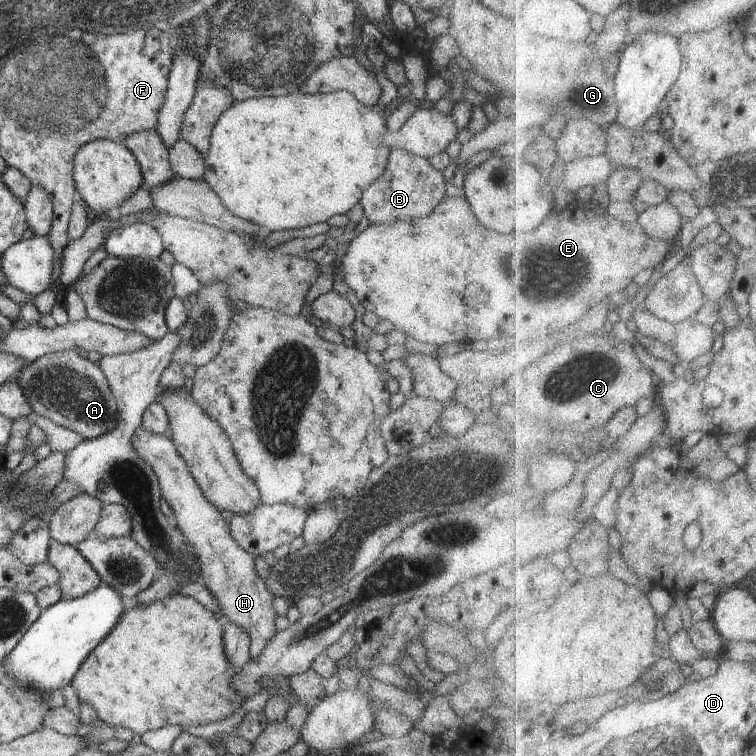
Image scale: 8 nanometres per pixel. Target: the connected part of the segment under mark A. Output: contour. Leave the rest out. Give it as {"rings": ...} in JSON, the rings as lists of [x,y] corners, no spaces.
{"rings":[[[72,349],[38,357],[21,369],[16,382],[22,387],[35,417],[45,416],[57,425],[76,432],[83,440],[98,438],[117,423],[117,400],[103,370]]]}

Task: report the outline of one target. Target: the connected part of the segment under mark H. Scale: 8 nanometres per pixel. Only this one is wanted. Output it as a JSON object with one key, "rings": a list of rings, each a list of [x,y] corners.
{"rings":[[[140,426],[134,434],[133,449],[158,477],[162,498],[172,507],[173,518],[199,561],[200,583],[210,590],[223,616],[243,628],[249,637],[248,657],[257,659],[267,642],[279,632],[274,622],[277,615],[272,609],[274,596],[264,580],[256,576],[254,556],[232,538],[228,518],[203,495],[170,436],[157,435]]]}

